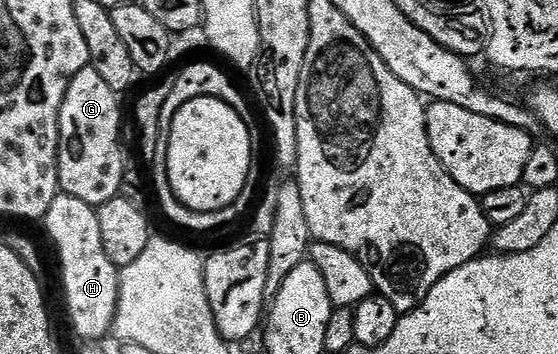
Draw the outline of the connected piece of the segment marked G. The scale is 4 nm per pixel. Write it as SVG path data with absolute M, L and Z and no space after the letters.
M92 67L79 71L79 75L75 75L69 81L67 87L67 95L63 99L63 107L59 111L59 147L57 148L57 174L59 175L60 192L71 195L75 199L83 199L83 203L91 206L102 205L107 203L107 199L115 199L122 192L121 184L125 181L125 149L121 146L121 105L119 95L115 91L111 91L111 87L107 87L107 82L99 75L99 71L95 71Z

